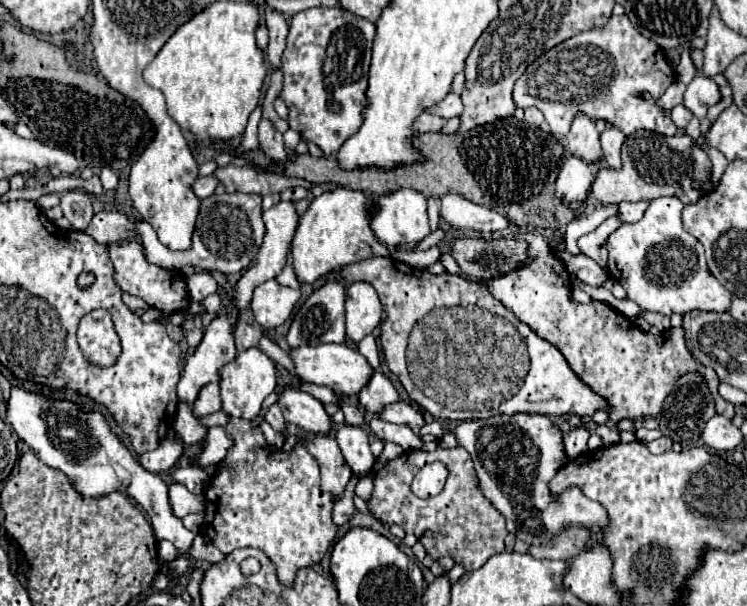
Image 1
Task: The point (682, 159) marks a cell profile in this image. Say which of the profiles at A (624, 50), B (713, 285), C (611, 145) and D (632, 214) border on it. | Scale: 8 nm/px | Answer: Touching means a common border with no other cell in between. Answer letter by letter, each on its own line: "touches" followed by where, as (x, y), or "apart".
A: touches (653, 131)
B: touches (669, 195)
C: touches (620, 158)
D: touches (633, 201)

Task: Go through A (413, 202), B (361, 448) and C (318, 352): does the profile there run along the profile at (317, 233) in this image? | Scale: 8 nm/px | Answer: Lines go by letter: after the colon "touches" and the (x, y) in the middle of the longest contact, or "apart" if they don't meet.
A: touches (375, 234)
B: apart
C: apart

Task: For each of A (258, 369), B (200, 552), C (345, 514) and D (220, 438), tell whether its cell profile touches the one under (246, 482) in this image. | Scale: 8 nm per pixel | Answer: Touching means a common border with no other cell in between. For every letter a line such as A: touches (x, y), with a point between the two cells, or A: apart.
A: touches (241, 417)
B: touches (213, 543)
C: touches (332, 517)
D: touches (228, 447)

